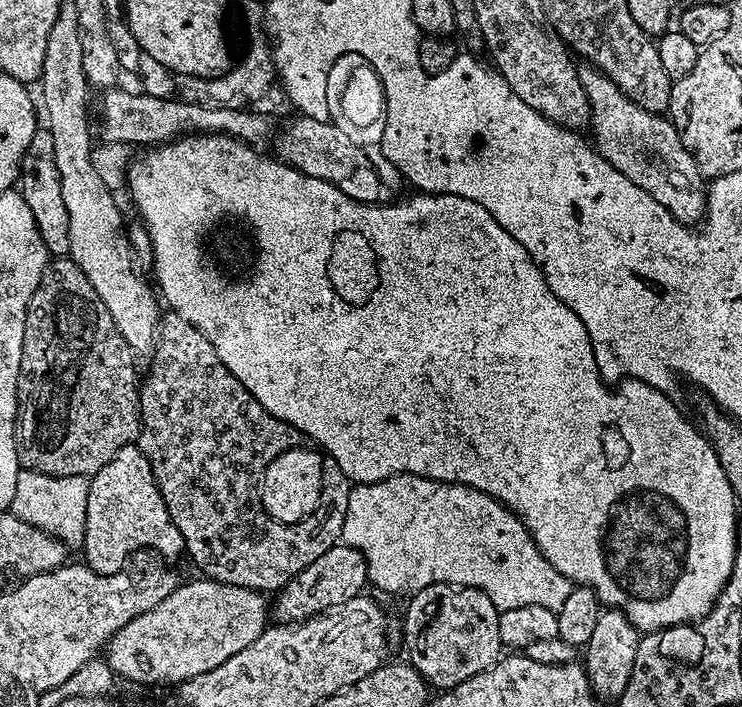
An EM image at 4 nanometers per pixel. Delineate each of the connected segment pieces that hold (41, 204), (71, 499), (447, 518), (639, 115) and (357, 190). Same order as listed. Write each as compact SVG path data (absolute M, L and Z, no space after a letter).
M46 126L37 127L31 138L30 146L23 155L20 164L18 188L22 192L26 204L33 211L34 220L38 224L39 234L49 255L56 258L65 257L70 246L69 215L66 213L66 202L62 197L61 178L58 166L55 165L54 138Z
M21 470L10 510L15 516L22 518L22 522L30 522L30 526L38 526L42 531L57 536L65 545L83 545L88 481L87 477L51 476L41 472Z
M399 472L397 476L391 476L385 480L379 480L373 484L355 485L350 494L350 502L346 506L346 522L342 522L341 541L351 547L357 548L365 556L366 570L368 571L368 584L373 588L381 588L384 592L408 592L415 594L431 584L457 584L458 586L470 586L485 592L494 602L494 606L500 612L514 610L514 606L546 606L546 610L557 613L560 611L562 602L570 598L574 587L572 581L550 566L548 559L540 553L534 538L529 534L528 527L520 520L516 513L511 512L505 504L494 499L490 494L480 492L469 484L455 482L441 482L431 480L428 476L419 476L409 472Z
M595 66L581 67L580 81L590 102L590 140L596 151L610 162L610 166L626 174L634 186L642 186L654 202L662 202L674 218L683 224L695 225L706 211L706 177L686 146L682 146L682 138L678 138L678 130L672 121L667 115L638 106L638 102L622 94L612 79Z
M305 116L295 118L283 130L278 142L279 155L285 163L311 177L330 182L363 204L386 204L397 195L395 192L402 185L401 172L385 156L372 156L372 152L352 152L352 148L348 148L348 126L343 118L327 121Z

